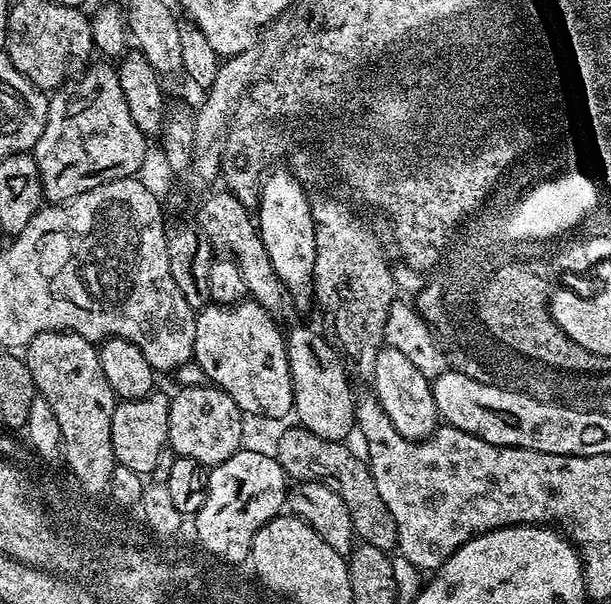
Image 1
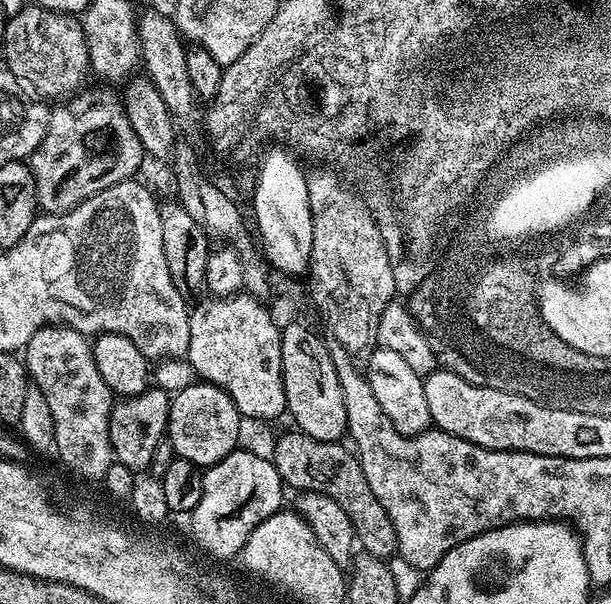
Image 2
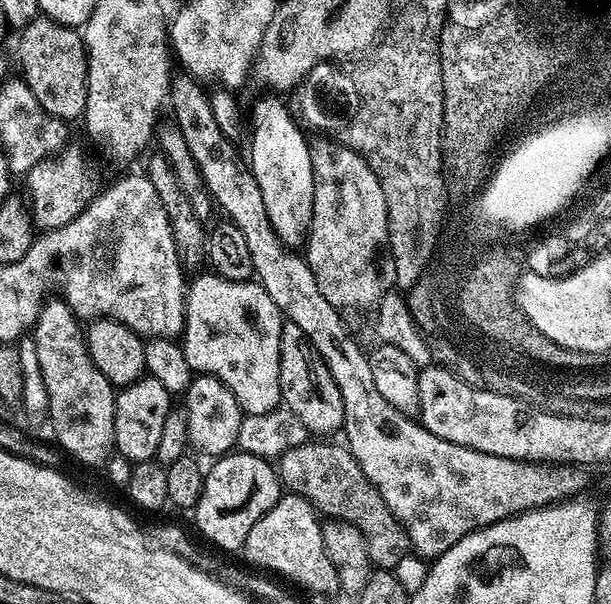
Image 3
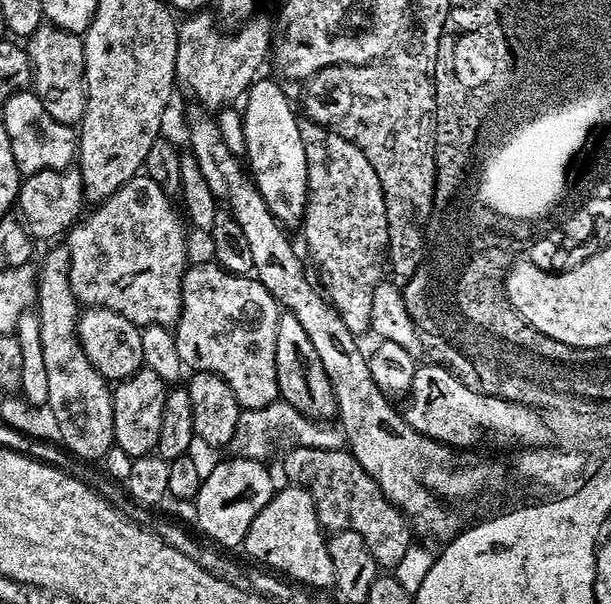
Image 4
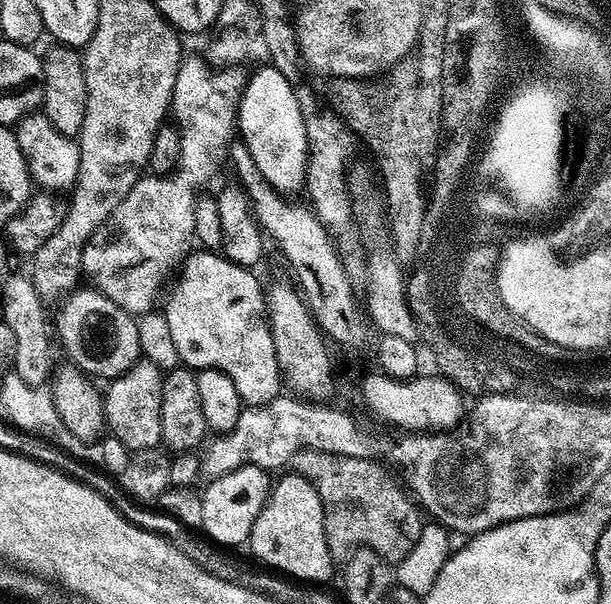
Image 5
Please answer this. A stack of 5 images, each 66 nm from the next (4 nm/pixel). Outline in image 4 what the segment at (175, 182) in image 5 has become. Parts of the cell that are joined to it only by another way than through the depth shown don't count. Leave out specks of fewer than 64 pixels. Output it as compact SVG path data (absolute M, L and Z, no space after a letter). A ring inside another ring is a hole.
M200 10L195 14L181 19L176 33L176 79L182 85L185 84L190 91L196 95L195 103L208 110L216 110L221 106L231 105L239 101L247 93L257 79L260 66L270 54L270 32L268 36L268 24L264 20L252 18L241 27L241 32L236 32L233 36L223 36L216 29L216 24L212 21L212 16L208 10ZM138 174L134 178L130 178L130 182L123 184L113 196L108 196L101 204L95 205L91 209L92 213L89 216L87 213L67 233L66 247L70 254L70 286L72 287L73 295L76 296L77 301L81 305L93 308L109 308L118 314L122 314L131 324L137 326L157 324L163 328L172 328L178 323L180 320L180 282L184 279L186 271L186 231L184 232L185 225L182 223L181 217L178 215L178 212L178 217L176 217L176 212L172 209L172 204L168 200L171 200L169 193L162 191L147 174Z

